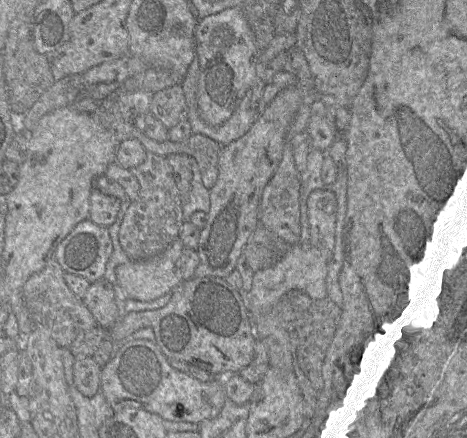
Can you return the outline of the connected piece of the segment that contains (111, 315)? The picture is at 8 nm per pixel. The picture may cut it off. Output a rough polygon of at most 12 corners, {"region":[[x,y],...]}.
{"region":[[90,285],[83,302],[103,328],[120,319],[114,287]]}

